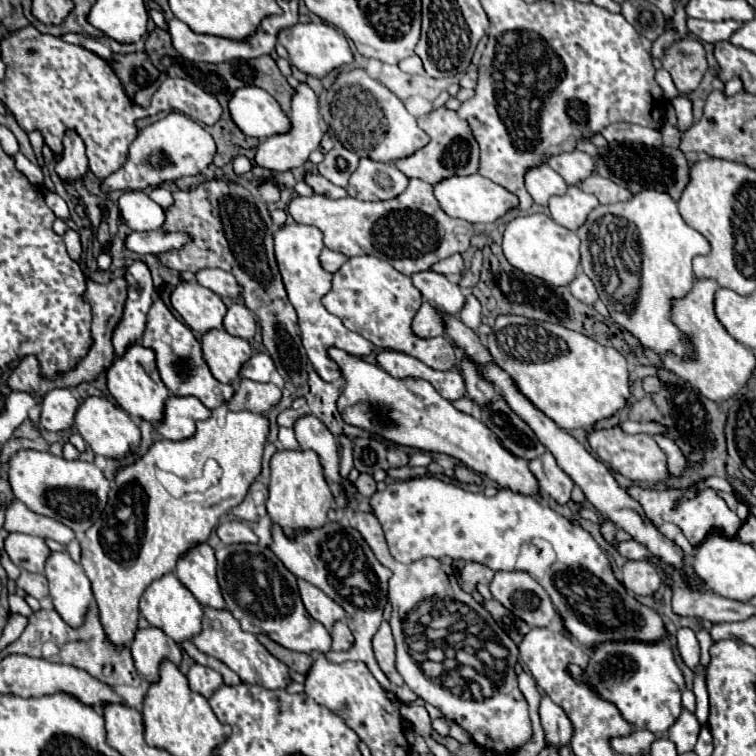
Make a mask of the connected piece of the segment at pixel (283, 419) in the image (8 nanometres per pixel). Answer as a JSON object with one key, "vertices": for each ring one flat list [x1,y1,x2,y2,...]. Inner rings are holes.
{"vertices":[[287,408,287,410,283,410,283,412,277,416,277,424,279,424,279,426,287,426,287,428,291,428,293,422,297,420,297,416,301,416,301,414,303,414,303,410,299,412,299,410]]}

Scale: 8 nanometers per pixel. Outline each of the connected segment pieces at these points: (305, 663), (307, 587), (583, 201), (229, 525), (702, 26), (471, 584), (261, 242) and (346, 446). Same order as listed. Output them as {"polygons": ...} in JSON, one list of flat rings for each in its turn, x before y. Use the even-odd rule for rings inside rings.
{"polygons":[[[259,634,257,640,277,658,281,660,289,670,295,670,295,672,301,672,305,674,311,664,313,664,313,656,311,654,293,654,293,650,285,650,283,646,277,646,277,642,273,642,267,634]],[[299,580,299,592,301,592,301,600,307,612,315,620,319,620,327,630,331,630,333,622,345,618,345,610,335,600,331,600,327,594,323,594,317,586,305,580]],[[569,186,565,194,553,196,548,202,551,218,569,230,577,230,595,206,599,206,597,198,579,186]],[[223,520,217,526,217,536,221,538,223,544,239,544,239,542,251,542,257,544,257,536,245,522,237,520]],[[687,18,687,28,689,32,709,44,717,44,723,40,729,40,735,30,739,30,743,22,739,20,721,20,721,22,707,22,707,20,695,20]],[[467,562,465,568,459,572,459,586,465,590,465,592,473,592,475,590,475,584,489,584,493,580,495,572,479,562]],[[207,180,201,182,197,186,193,186,191,190,177,190,173,192,173,204,165,210,165,224,161,228,161,232,183,232,189,236,189,242,183,244,183,248,179,250,167,250,163,254,157,254,157,260,173,270,191,270,197,272,201,268,221,268,225,272,231,272,239,286,243,288,241,298,243,304,257,316,259,326,263,330,263,344,269,352,269,356,275,362,277,372,281,372,283,380,291,382,293,386,301,386,307,382,307,356,305,356,305,348,301,346,301,336,299,336,299,326,297,326,297,314,295,308,291,306,277,262,275,262,275,254,273,254,273,220,269,216,267,204,255,196,251,190,247,190,241,184,235,182,225,182,225,180]],[[341,438,341,446,343,446,343,452,341,452,341,476,343,480,347,480,351,468,353,468,353,454,351,454,351,440,349,438]]]}

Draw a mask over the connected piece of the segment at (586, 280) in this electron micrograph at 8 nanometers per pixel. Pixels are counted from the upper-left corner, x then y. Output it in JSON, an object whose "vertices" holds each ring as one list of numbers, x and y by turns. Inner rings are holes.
{"vertices":[[579,272,575,276,575,280,569,284,569,290,577,300,581,300,585,304,593,304,597,300,597,290,595,290,591,278,587,274,583,274,583,272]]}

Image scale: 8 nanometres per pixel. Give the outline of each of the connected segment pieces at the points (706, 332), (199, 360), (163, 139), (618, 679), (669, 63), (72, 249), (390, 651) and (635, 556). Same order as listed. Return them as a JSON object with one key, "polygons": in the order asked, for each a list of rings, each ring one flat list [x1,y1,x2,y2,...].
{"polygons":[[[695,278,691,290,683,298,671,300,669,318,689,338,689,342,693,344,695,356,683,358,675,352,667,352,663,356,663,362,665,362,665,368,679,374,683,380,691,382,709,400,721,402,721,400,727,400,729,396,733,396,749,380,749,376,755,368,755,356,747,346,743,346,733,336,729,336,729,332,717,320,717,316,713,312,713,294,717,292,717,288,719,288,717,280]],[[159,298,153,302,153,306,149,310,143,342,145,342,145,346,153,346,155,354,157,354,159,374,161,374,161,378,163,378,163,382,169,388,171,394,175,394,175,396,195,396,209,410,217,408,219,404,227,402,233,396,233,386,217,382,213,378,213,374,209,372,203,356,201,356,201,344,193,336,193,332,183,322,179,322]],[[171,112,139,132,139,136,129,146,127,162,123,164,123,168,119,168,101,182,101,192,109,194,115,190,145,190,167,180,197,176,203,168,207,168,213,162,213,156,215,142,211,134,185,114]],[[611,640,597,644,587,652,589,652,589,662,585,670,577,664,567,666,569,674,579,684,587,684,603,700,615,704,621,716,633,728,643,728,659,736,673,726,673,722,679,718,683,710,681,692,685,688,685,680,665,640,655,640,655,642]],[[681,38,675,44,671,44,665,50,661,64,671,74,681,94,693,92,699,86,705,72,709,70,705,48,695,38]],[[69,228,63,238,65,238,65,244,67,244,69,256,71,256,73,260,79,260,79,256,81,256,81,236,79,236,79,232]],[[383,622,377,630,377,634,373,636,373,652,375,652,375,658,381,666,381,670,391,680,391,684,393,686,403,686,405,682,399,676,399,672,395,670,395,644,393,644,391,628,389,628,387,622]],[[627,540,627,542,619,542,619,552,621,556,629,558,629,560,653,560,653,562,661,562,659,558,653,558,645,546,641,546,639,542,635,540]]]}

